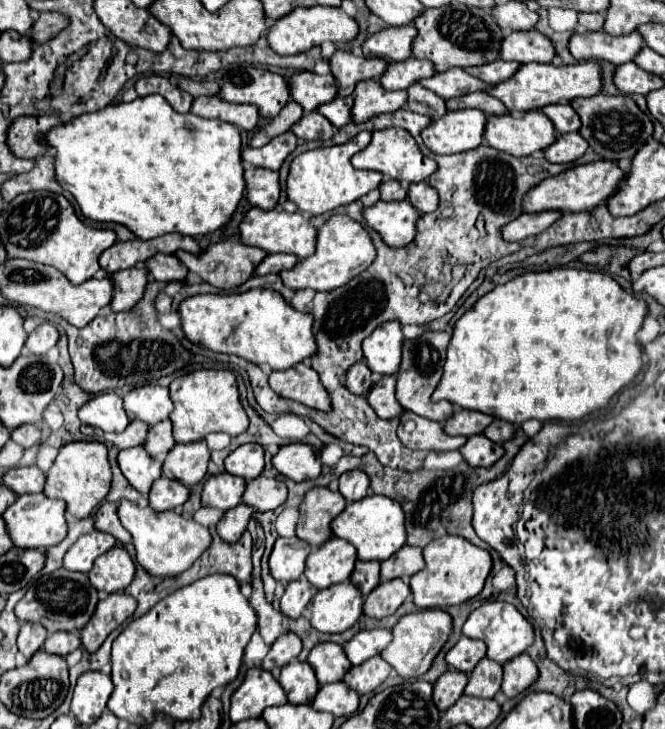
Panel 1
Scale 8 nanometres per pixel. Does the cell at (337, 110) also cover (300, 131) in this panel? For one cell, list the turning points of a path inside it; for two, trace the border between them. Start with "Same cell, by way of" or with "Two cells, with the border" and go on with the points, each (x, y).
Two cells, with the border (318, 110), (322, 115), (324, 115), (324, 117), (326, 117), (326, 119), (331, 120), (336, 129)

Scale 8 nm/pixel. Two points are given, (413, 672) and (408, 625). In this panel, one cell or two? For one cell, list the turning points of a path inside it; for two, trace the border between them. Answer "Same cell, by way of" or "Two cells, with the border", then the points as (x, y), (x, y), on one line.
Same cell, by way of (415, 648)

